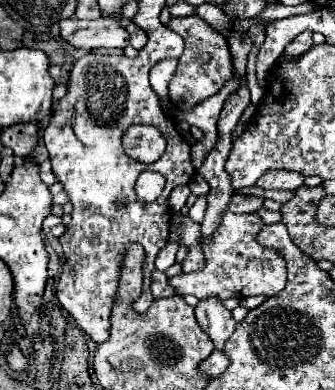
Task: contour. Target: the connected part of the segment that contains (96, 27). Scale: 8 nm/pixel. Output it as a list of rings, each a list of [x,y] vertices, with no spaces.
[[[77,17],[63,19],[59,23],[61,37],[75,49],[95,49],[95,47],[127,47],[127,31],[111,17],[99,17],[93,21],[81,21]]]

